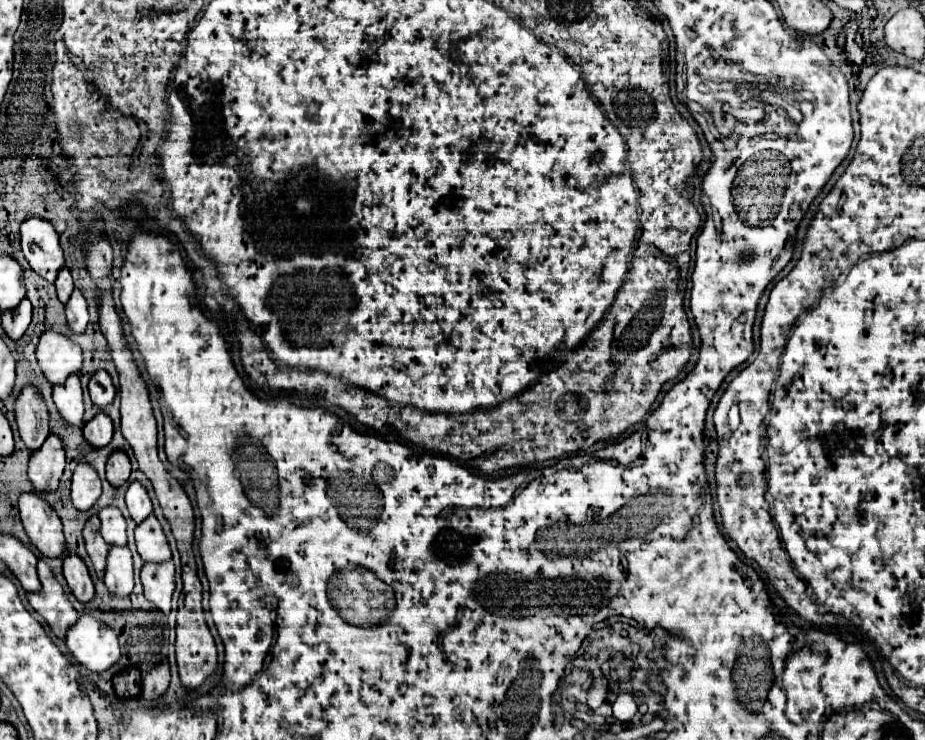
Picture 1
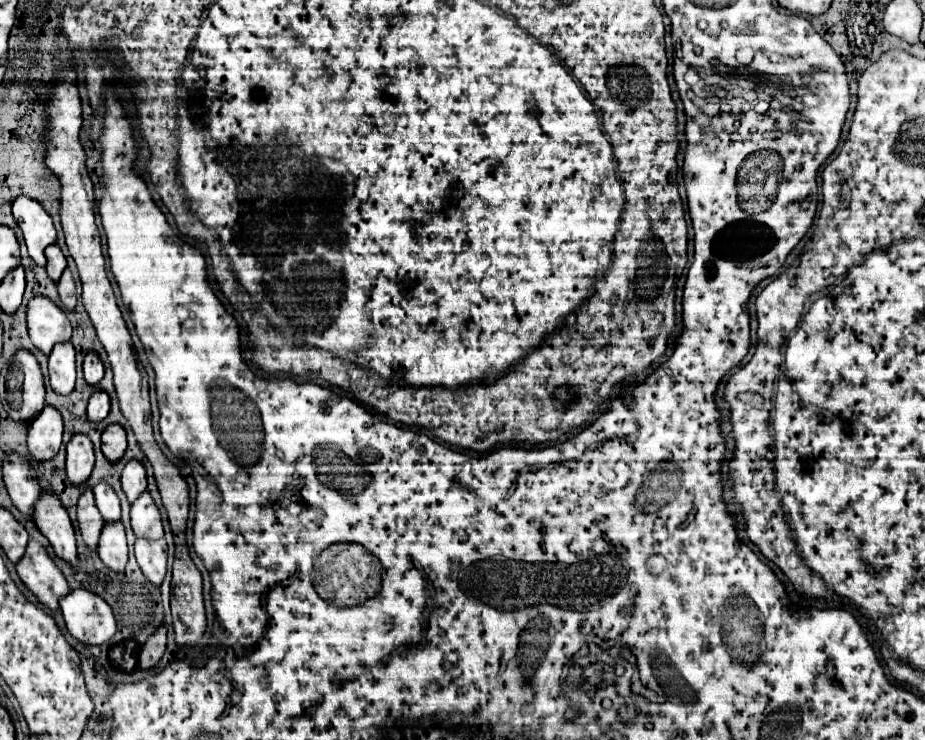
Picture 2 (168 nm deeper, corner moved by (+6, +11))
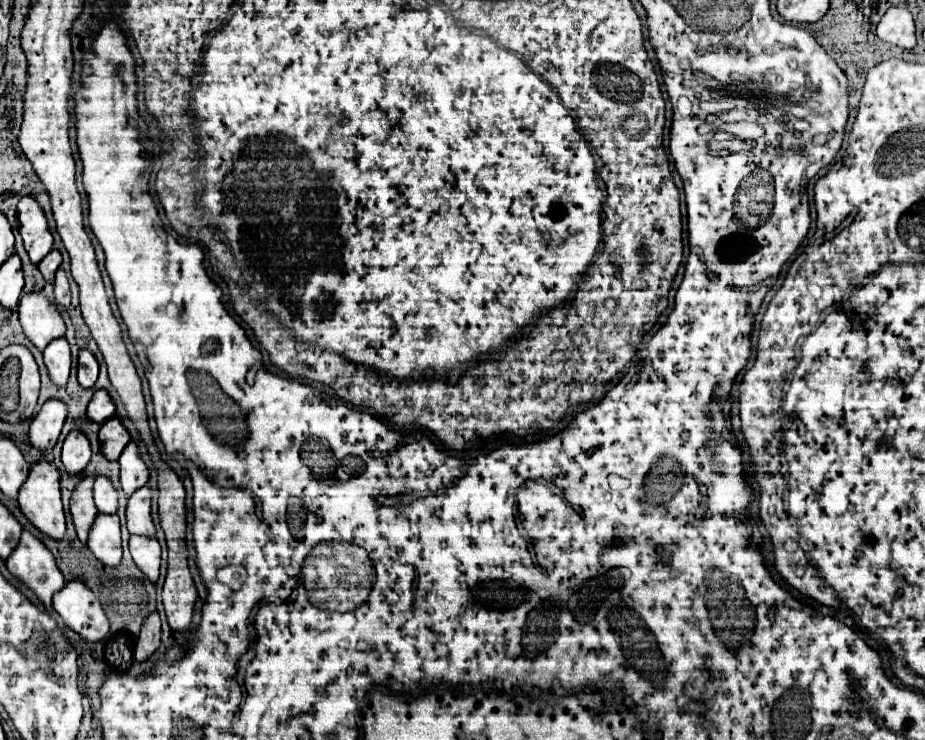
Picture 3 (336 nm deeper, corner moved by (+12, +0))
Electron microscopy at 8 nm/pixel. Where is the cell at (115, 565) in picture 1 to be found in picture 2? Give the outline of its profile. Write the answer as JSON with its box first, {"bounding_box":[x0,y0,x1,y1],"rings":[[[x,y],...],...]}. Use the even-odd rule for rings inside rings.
{"bounding_box":[97,520,127,572],"rings":[[[121,520],[113,524],[105,524],[99,546],[97,546],[99,558],[103,560],[105,566],[109,566],[115,572],[121,572],[127,564],[127,540],[125,540],[125,530]]]}

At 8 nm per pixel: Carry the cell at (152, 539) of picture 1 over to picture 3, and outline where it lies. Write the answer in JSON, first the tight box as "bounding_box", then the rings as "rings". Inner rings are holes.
{"bounding_box":[127,487,155,537],"rings":[[[141,487],[135,495],[129,497],[127,503],[127,529],[131,535],[147,535],[155,537],[155,525],[151,519],[151,491],[149,487]]]}

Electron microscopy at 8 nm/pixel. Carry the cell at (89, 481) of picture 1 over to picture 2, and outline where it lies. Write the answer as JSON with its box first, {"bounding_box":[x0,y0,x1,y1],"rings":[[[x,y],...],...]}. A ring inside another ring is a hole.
{"bounding_box":[67,434,93,484],"rings":[[[75,434],[67,444],[67,476],[71,484],[81,484],[93,470],[93,442],[85,434]]]}

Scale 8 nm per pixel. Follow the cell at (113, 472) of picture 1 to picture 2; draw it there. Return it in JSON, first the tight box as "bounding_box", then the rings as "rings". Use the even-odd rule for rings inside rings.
{"bounding_box":[101,424,127,462],"rings":[[[109,424],[103,432],[103,446],[101,448],[103,448],[103,454],[111,462],[117,462],[127,450],[127,434],[125,434],[123,426]]]}

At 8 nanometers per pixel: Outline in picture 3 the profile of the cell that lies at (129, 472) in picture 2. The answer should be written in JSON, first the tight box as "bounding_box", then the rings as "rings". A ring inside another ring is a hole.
{"bounding_box":[119,443,149,497],"rings":[[[129,443],[123,449],[123,453],[119,457],[119,463],[121,463],[121,487],[123,487],[123,493],[127,497],[131,497],[137,489],[141,489],[147,483],[147,479],[149,479],[147,465],[141,461],[135,443]]]}

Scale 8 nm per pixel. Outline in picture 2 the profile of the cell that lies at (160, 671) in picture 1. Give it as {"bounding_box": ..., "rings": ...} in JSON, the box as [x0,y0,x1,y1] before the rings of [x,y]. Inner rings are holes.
{"bounding_box":[139,624,167,670],"rings":[[[161,624],[143,644],[143,650],[139,656],[139,668],[141,670],[153,668],[161,660],[161,656],[165,652],[165,640],[167,640],[167,626]]]}

